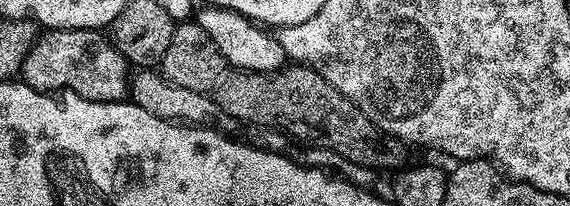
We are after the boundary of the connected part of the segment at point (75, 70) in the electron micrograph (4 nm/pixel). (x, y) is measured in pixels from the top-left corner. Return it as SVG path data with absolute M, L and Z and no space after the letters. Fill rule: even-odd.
M44 30L25 57L21 79L28 87L38 91L48 93L64 91L102 103L117 103L126 100L129 95L127 58L115 48L114 43L102 30Z

